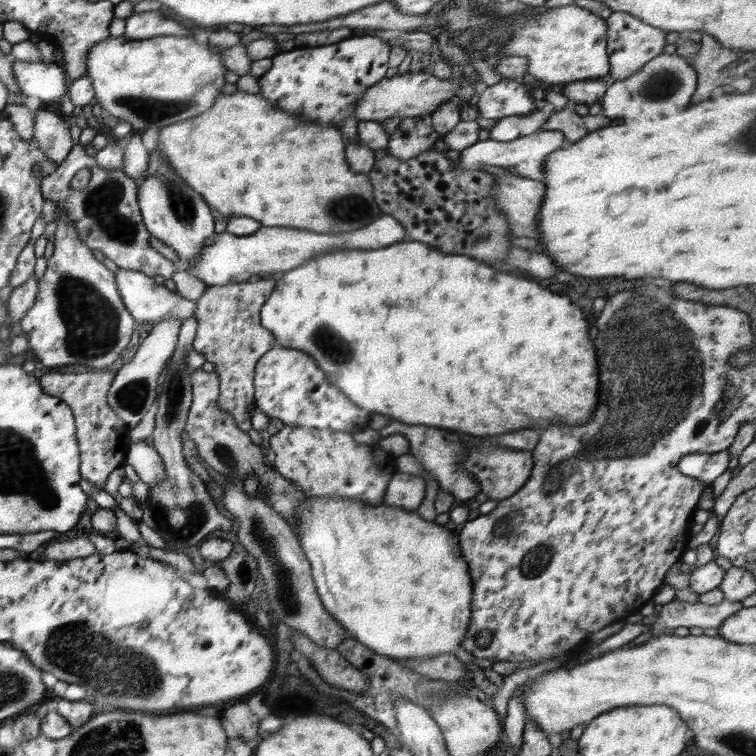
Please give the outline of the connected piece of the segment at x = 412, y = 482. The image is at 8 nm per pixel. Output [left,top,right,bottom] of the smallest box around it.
[383,471,425,512]

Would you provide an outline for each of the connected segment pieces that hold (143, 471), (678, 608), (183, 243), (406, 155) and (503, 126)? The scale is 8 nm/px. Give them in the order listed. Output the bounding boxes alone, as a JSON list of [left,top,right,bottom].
[[125,440,165,487],[649,598,742,638],[138,150,214,271],[386,119,440,160],[489,110,549,142]]

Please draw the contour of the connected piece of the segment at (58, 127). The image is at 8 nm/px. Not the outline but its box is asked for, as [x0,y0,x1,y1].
[33,108,74,168]

